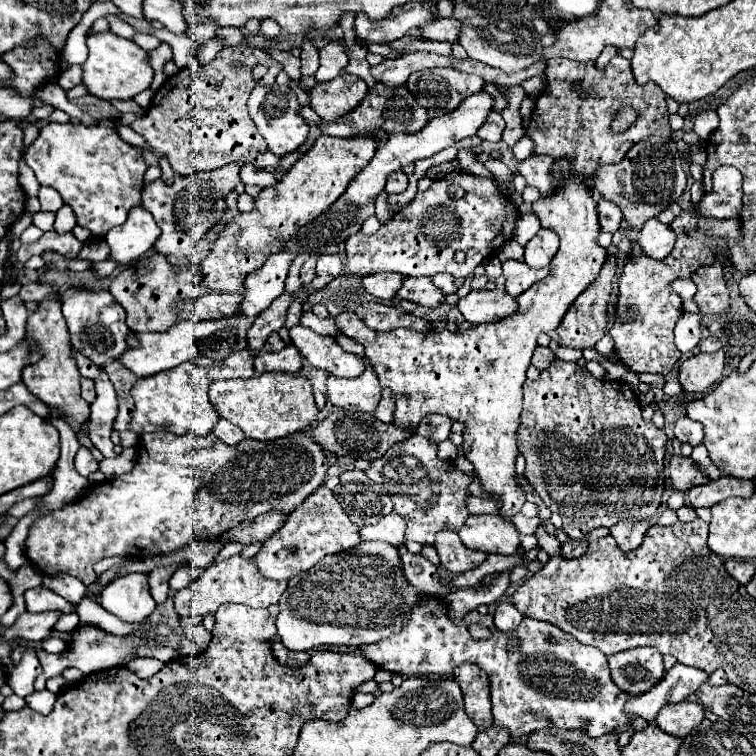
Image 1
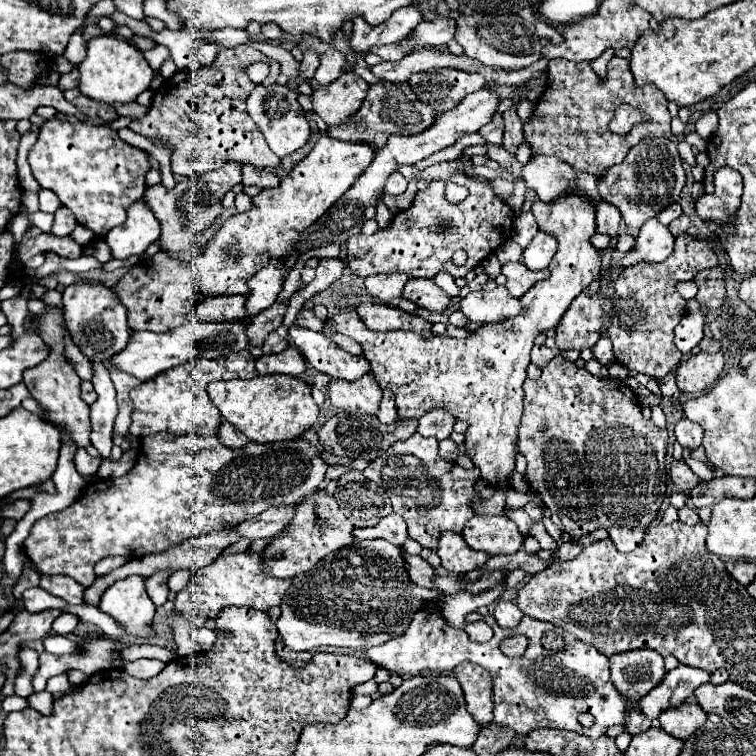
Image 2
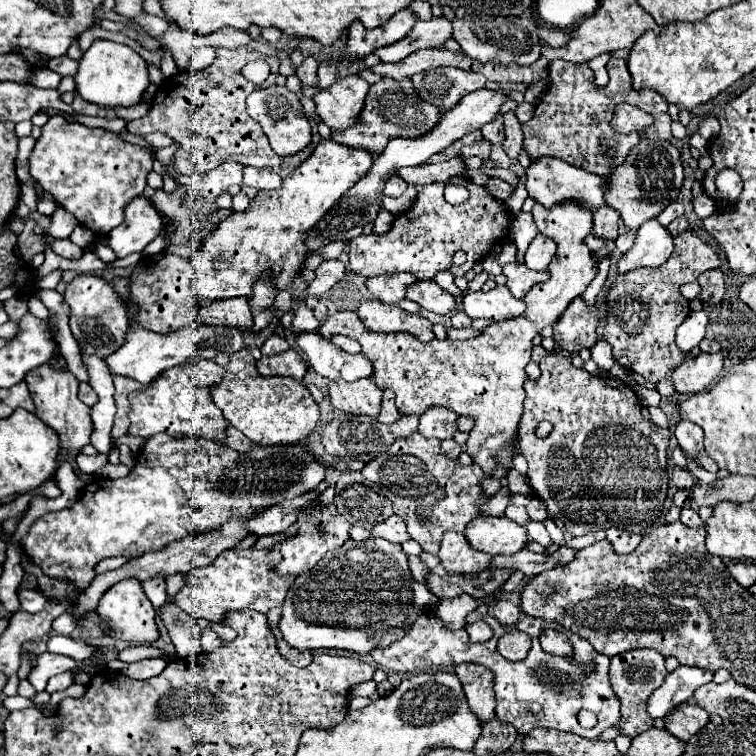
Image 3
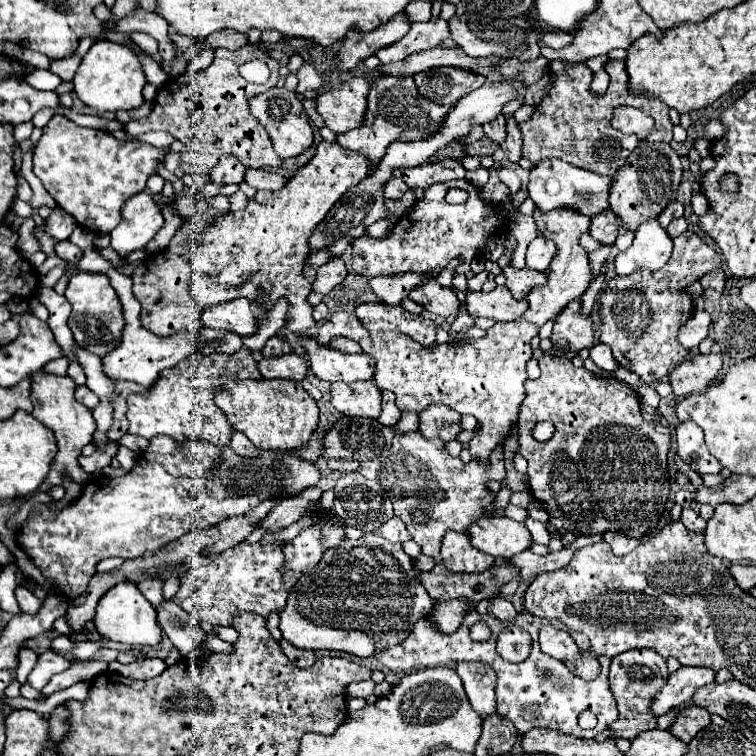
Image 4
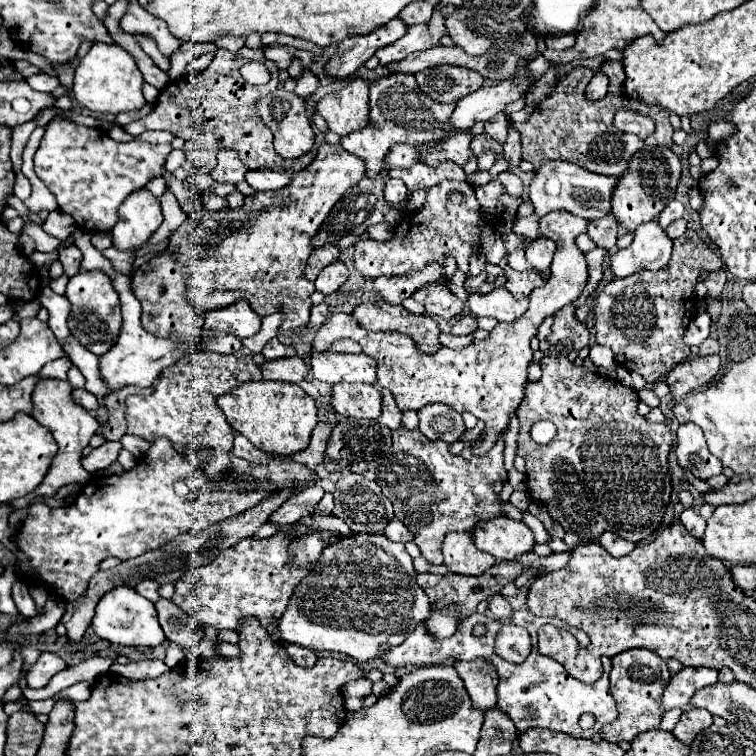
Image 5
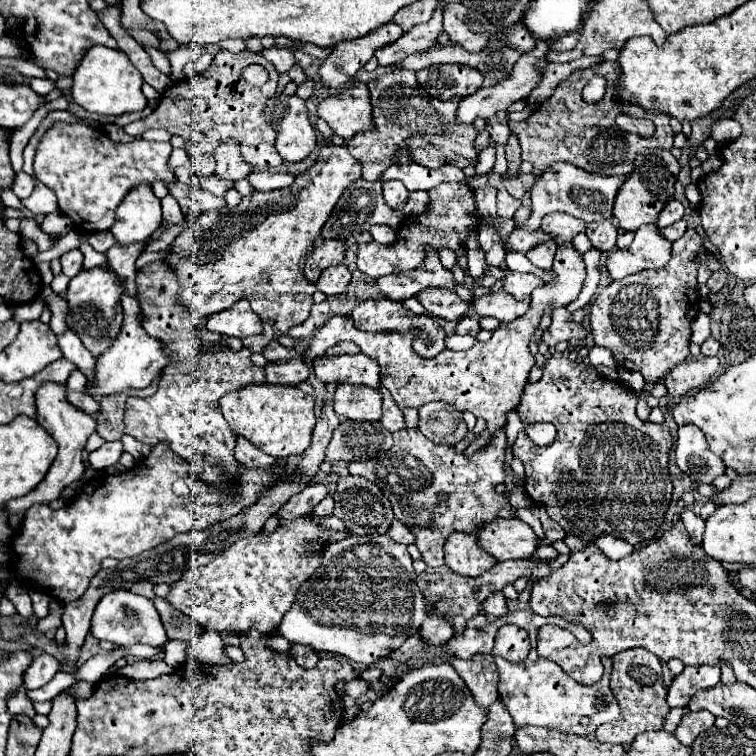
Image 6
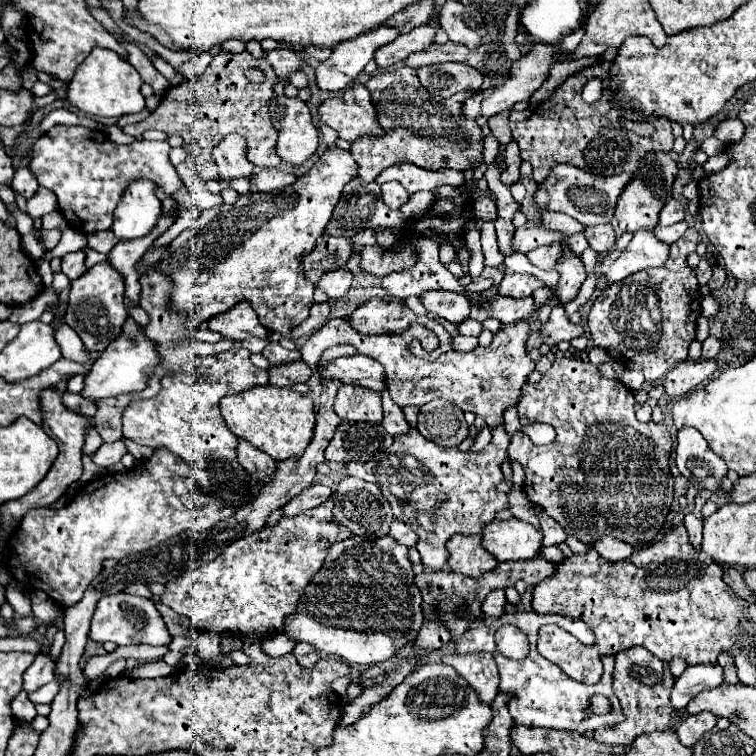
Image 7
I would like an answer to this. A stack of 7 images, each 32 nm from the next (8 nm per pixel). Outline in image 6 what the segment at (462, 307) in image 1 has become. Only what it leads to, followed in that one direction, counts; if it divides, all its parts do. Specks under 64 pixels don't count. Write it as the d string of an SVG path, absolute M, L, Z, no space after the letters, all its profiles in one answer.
M498 290L488 296L474 296L470 300L470 308L480 316L492 316L508 324L526 314L526 310L530 308L530 298L516 300L512 298L512 294Z

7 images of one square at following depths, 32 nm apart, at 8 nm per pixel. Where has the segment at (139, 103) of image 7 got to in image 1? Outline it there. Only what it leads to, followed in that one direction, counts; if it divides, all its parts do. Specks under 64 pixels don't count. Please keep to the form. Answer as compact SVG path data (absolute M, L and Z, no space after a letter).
M102 32L88 36L88 60L84 62L84 78L82 82L90 90L90 94L104 98L104 100L126 100L136 96L138 92L150 88L154 78L154 70L150 66L150 56L144 48L140 48L134 40L122 38L114 32Z

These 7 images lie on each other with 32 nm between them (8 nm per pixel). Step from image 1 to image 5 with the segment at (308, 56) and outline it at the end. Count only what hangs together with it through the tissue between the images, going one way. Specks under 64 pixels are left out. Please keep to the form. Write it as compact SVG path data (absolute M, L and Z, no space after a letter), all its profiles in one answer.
M302 68L302 74L298 76L298 86L296 86L294 92L296 92L300 98L306 98L306 96L312 94L318 86L320 86L318 76L316 76L310 68Z

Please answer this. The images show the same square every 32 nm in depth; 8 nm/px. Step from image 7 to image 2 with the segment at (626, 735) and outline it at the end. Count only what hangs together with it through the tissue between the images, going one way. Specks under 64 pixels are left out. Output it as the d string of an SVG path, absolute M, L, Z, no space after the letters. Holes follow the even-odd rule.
M638 648L610 656L610 680L616 690L630 700L646 696L662 682L664 658L652 648ZM628 712L628 718L626 718L626 732L630 732L632 736L642 732L642 730L648 730L650 728L650 720L646 720L642 714L638 712Z

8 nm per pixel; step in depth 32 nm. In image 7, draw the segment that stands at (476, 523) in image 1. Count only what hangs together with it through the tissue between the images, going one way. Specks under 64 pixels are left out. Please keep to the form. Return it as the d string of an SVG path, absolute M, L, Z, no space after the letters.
M516 518L494 520L482 530L482 546L498 562L530 560L542 548L542 532Z

